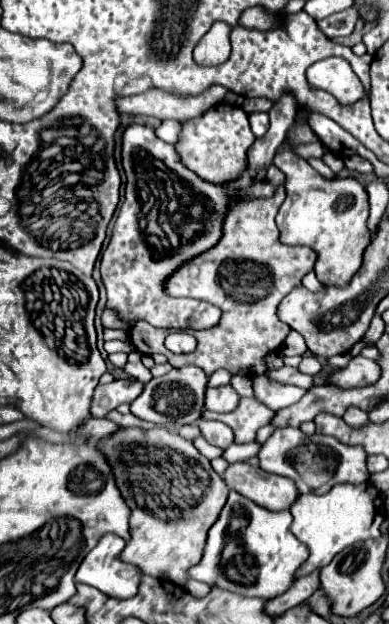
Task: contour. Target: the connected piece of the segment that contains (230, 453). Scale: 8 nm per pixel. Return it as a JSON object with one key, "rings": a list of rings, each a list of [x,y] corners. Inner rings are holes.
{"rings":[[[257,441],[243,443],[243,445],[233,443],[231,447],[225,449],[223,457],[225,457],[229,463],[235,463],[235,461],[249,461],[251,457],[257,457],[259,449],[261,449],[261,443],[257,443]]]}

